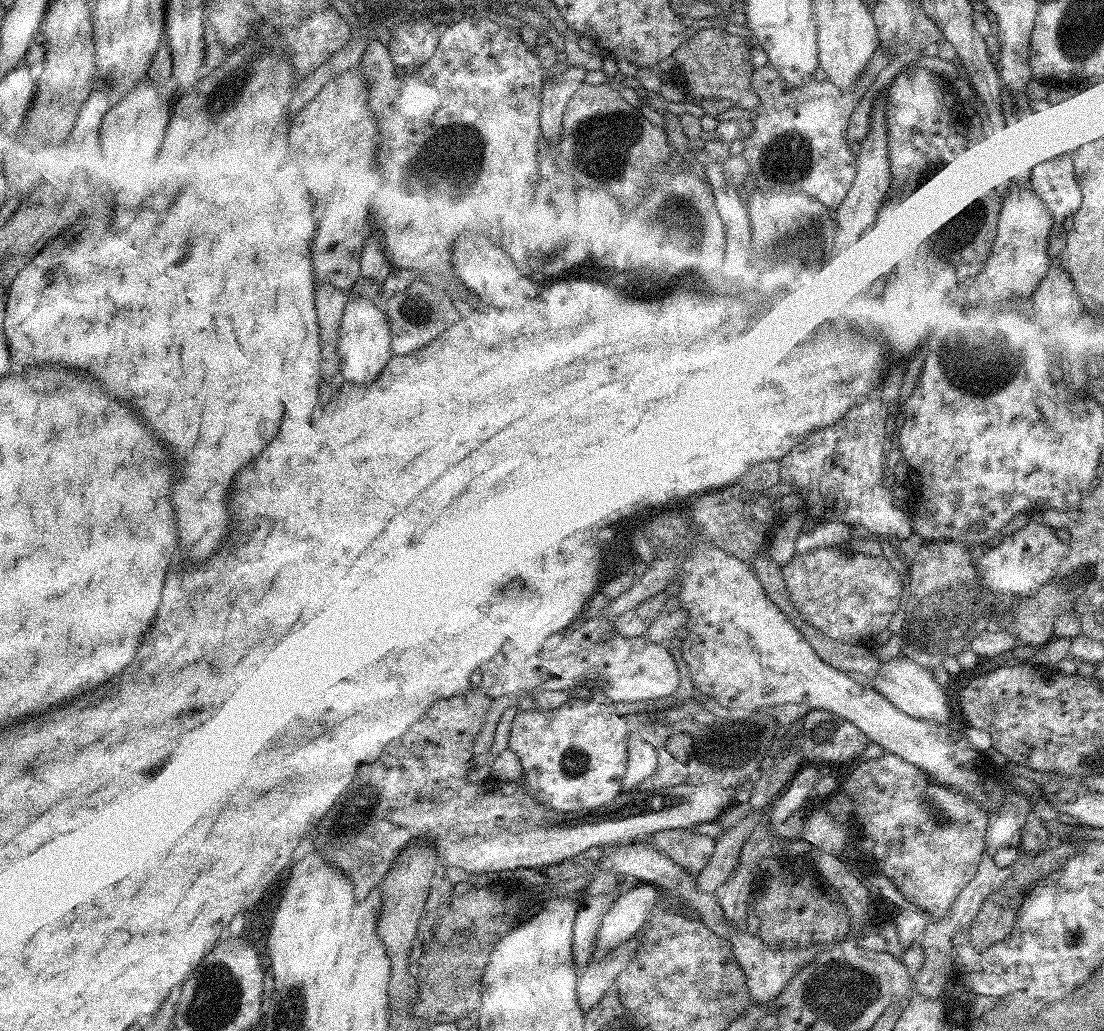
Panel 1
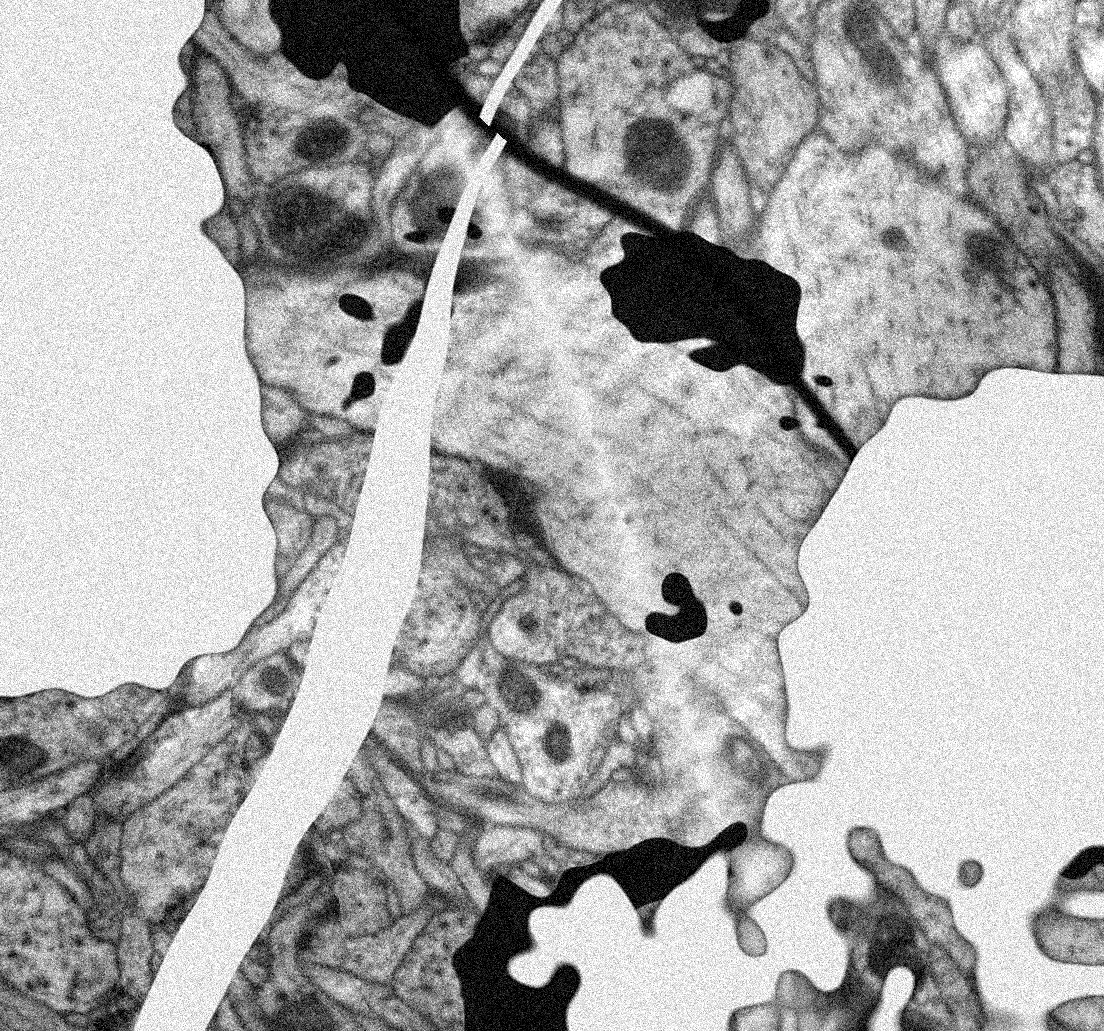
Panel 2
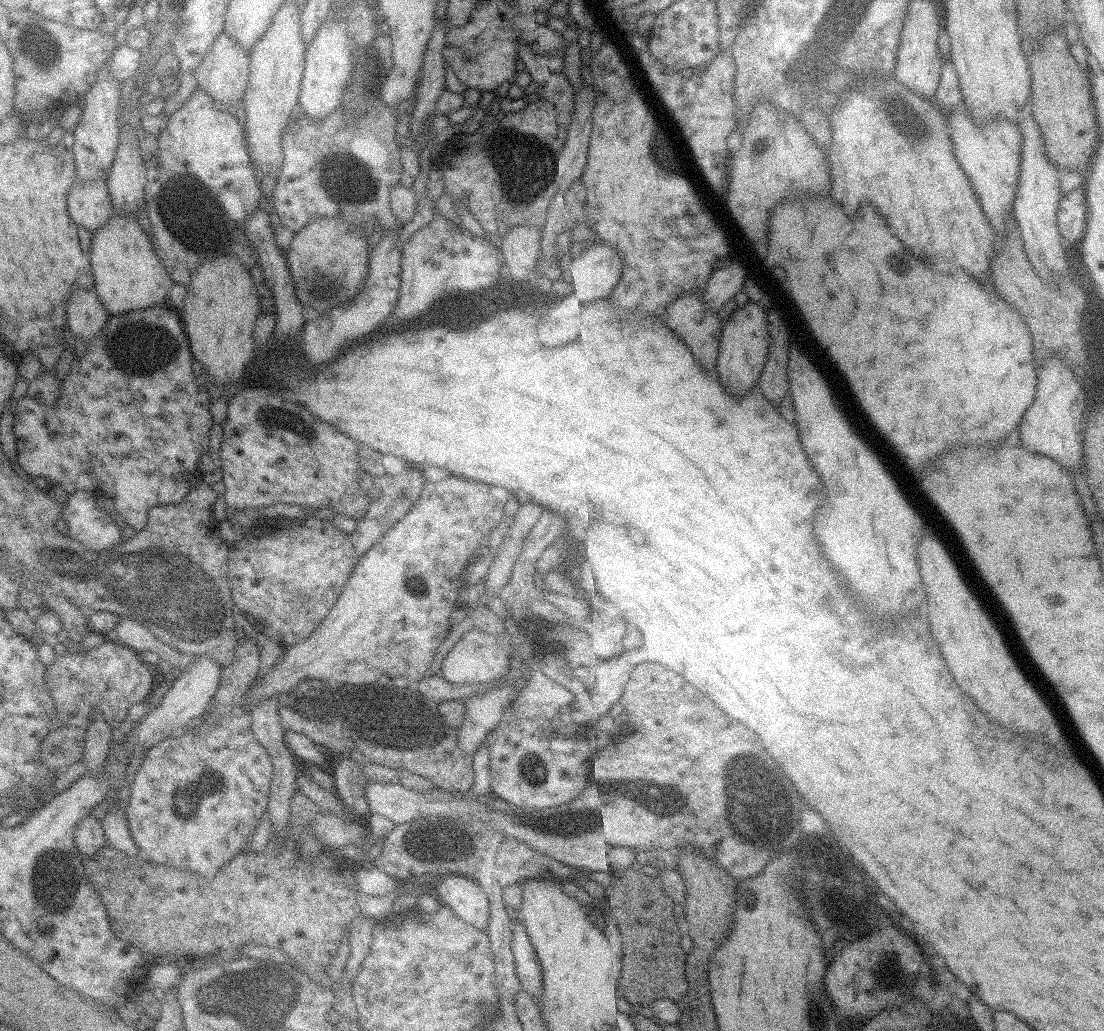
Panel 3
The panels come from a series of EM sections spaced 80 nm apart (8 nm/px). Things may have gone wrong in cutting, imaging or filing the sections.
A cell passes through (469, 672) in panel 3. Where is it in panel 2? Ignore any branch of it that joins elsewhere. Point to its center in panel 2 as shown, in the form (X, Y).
(551, 618)

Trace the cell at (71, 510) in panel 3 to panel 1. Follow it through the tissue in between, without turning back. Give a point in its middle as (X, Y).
(1020, 565)

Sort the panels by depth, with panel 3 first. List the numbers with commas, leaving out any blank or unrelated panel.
3, 1, 2

